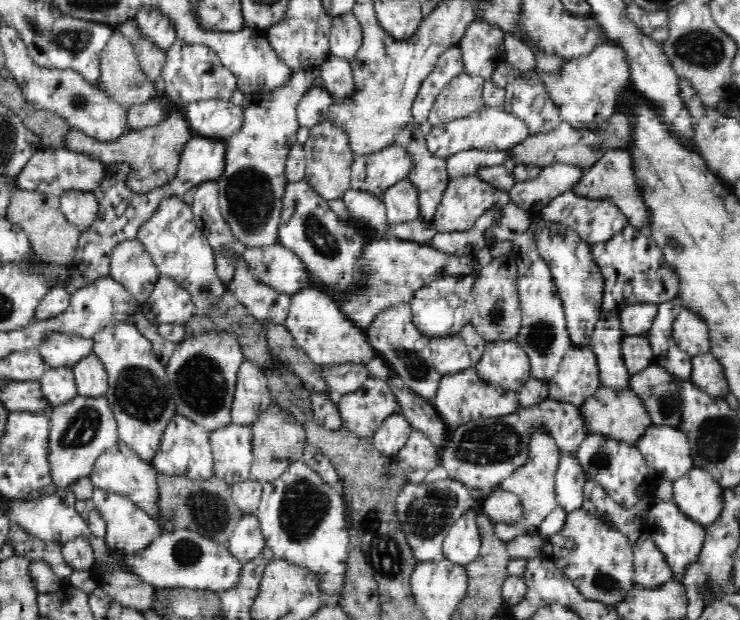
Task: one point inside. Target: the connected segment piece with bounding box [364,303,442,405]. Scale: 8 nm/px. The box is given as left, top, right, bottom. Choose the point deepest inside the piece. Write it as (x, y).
(406, 351)

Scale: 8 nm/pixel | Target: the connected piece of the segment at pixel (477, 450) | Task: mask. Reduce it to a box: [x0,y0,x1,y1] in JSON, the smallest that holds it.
[431,398,586,487]

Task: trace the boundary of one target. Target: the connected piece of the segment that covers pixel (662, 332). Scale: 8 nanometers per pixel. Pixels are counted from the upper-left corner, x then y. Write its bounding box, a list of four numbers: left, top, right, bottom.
[646,296,691,378]

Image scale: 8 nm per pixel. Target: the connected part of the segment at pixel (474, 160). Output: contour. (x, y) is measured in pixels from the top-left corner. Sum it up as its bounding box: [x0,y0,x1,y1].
[446,150,506,181]

